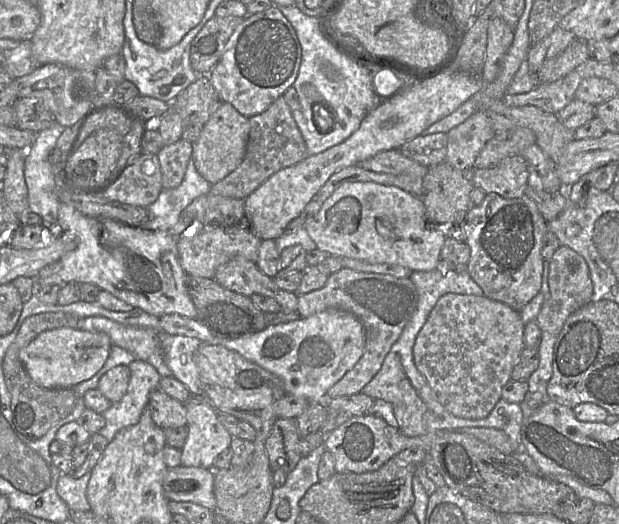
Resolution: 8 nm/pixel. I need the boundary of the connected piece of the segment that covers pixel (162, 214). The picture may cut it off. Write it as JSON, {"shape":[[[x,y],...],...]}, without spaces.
{"shape":[[[189,160],[181,184],[174,189],[163,188],[155,202],[147,207],[148,220],[142,226],[151,230],[168,231],[179,220],[181,212],[197,197],[207,195],[211,184]]]}

